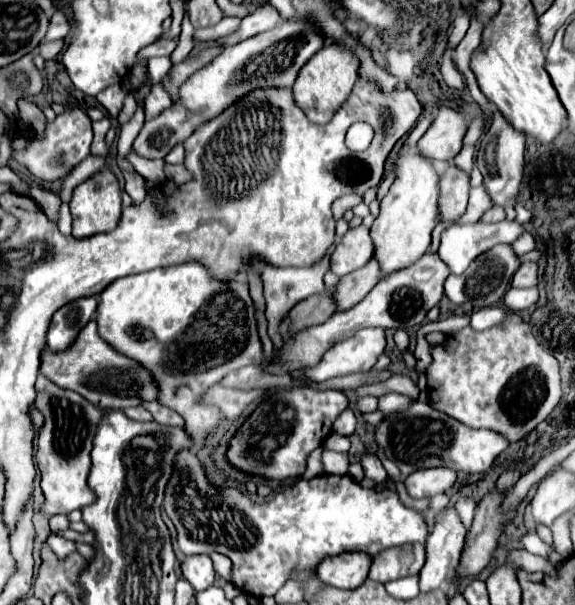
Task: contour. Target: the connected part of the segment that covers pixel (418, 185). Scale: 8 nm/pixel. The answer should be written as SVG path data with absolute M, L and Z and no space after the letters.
M401 149L399 157L397 157L397 165L395 165L397 177L389 189L389 193L381 199L379 203L379 215L375 217L373 225L371 225L371 237L373 237L373 259L381 265L381 277L397 271L397 269L405 269L409 263L417 261L421 255L427 253L429 243L431 243L431 231L437 225L437 197L439 197L439 173L435 171L435 167L431 165L429 159L421 157L417 153L417 149Z

